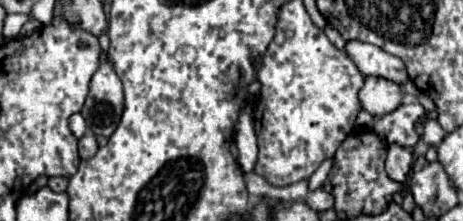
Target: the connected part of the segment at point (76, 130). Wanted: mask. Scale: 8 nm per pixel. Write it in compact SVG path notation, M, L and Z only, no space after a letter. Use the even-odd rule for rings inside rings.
M74 114L74 116L70 118L70 130L72 130L72 134L74 134L76 138L82 138L82 136L84 136L84 132L86 132L86 122L84 122L84 118L82 118L80 114Z

